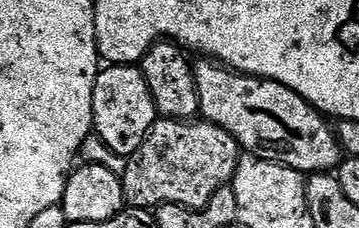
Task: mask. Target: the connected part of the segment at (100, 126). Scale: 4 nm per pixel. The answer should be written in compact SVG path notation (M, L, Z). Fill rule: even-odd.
M109 65L98 72L93 96L93 127L96 135L101 137L111 151L129 158L141 146L158 117L151 91L147 87L147 79L143 79L140 68Z

